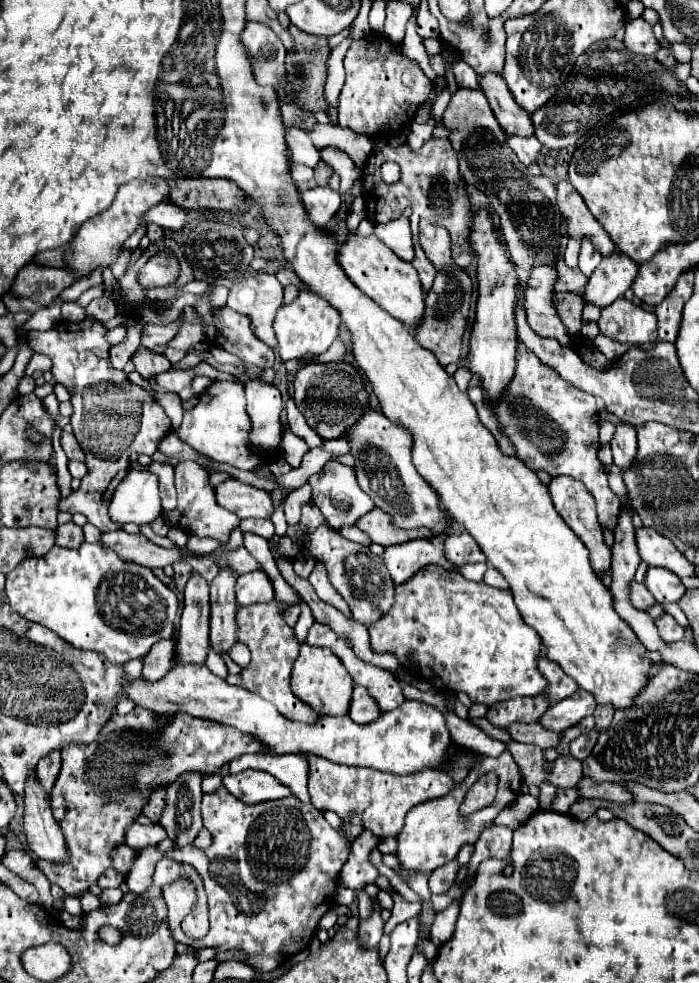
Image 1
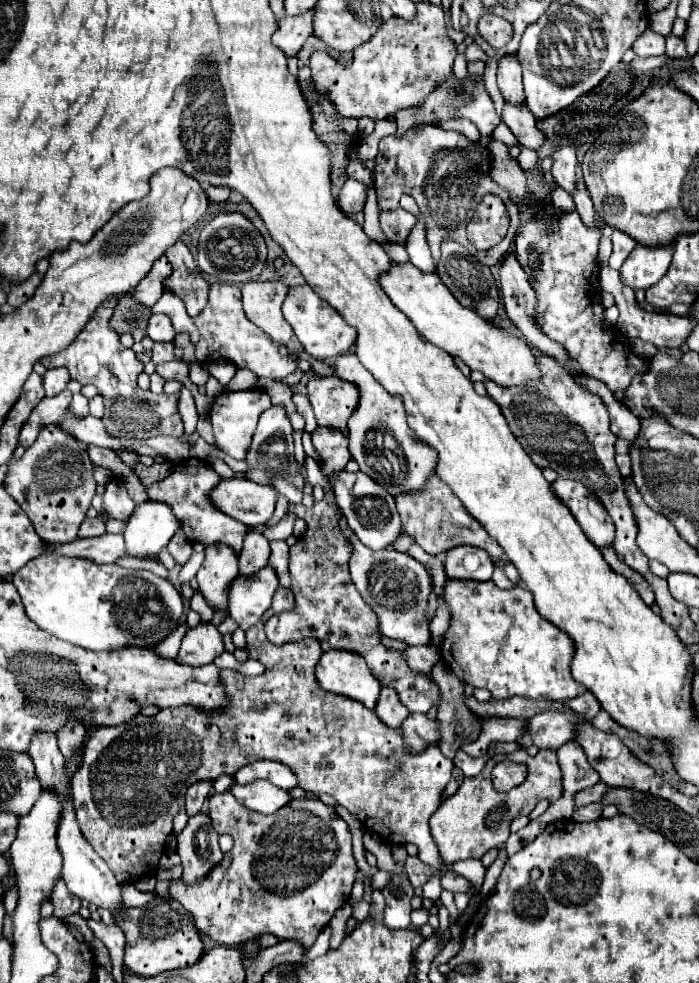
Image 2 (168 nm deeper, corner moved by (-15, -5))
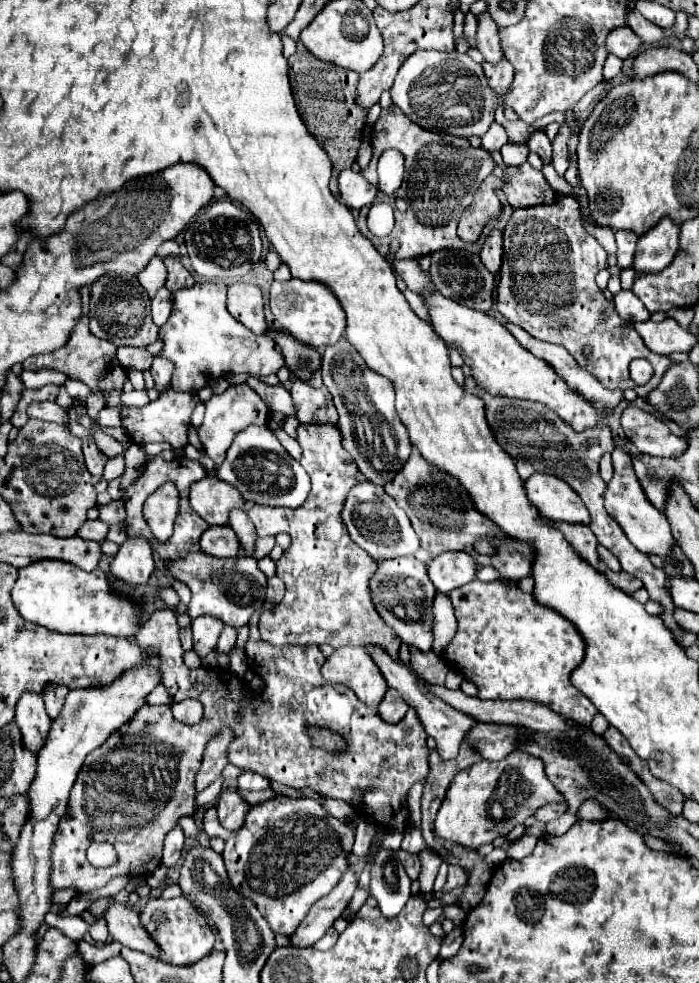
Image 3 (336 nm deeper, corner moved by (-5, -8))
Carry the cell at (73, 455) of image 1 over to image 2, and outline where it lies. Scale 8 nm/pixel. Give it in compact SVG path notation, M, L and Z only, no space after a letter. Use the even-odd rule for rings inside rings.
M88 445L86 451L88 451L90 461L92 461L96 467L104 467L104 469L110 469L110 471L114 471L114 473L130 473L128 469L124 469L124 463L116 457L116 453L114 453L112 449Z

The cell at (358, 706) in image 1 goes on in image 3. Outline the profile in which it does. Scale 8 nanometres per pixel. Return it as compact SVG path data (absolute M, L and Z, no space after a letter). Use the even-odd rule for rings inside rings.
M388 688L382 704L378 706L378 712L380 712L382 720L394 724L404 718L404 714L408 712L408 704L402 700L402 696L394 688Z

